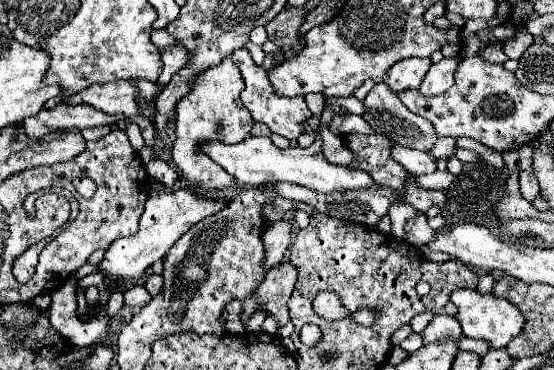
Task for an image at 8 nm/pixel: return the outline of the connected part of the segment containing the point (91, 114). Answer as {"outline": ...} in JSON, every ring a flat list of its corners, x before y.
{"outline":[[60,103,54,109,42,109,38,115,26,119,26,125,20,125,20,129,30,137,30,139,40,139,46,133,52,131,64,131,70,127,76,129,86,129,86,127,96,127,96,125,110,125,124,119,122,115,108,115,102,113,90,105,70,105,70,103]]}

